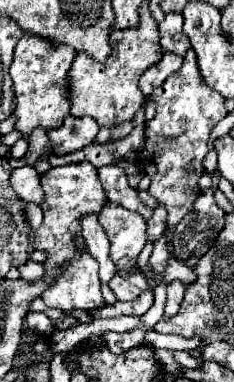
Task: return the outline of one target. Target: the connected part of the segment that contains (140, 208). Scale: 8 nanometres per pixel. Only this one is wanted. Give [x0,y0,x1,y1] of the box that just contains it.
[99,166,153,220]

